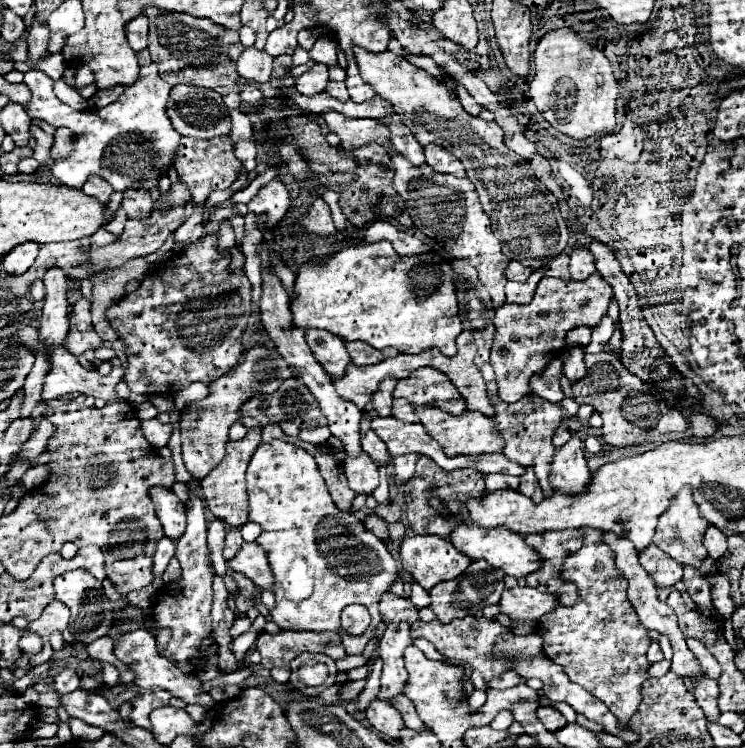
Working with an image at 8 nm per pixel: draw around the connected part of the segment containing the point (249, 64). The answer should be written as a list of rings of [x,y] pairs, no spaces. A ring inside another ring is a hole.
[[[247,48],[237,60],[239,76],[243,76],[245,80],[251,80],[255,84],[269,82],[271,66],[273,66],[273,58],[255,48]]]

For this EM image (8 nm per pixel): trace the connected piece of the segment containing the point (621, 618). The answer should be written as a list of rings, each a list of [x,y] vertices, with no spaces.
[[[581,528],[581,532],[581,550],[569,554],[561,570],[561,580],[579,586],[579,598],[573,606],[565,608],[557,604],[549,614],[539,618],[537,634],[543,638],[545,656],[563,666],[571,682],[597,696],[617,716],[619,728],[623,730],[641,702],[639,688],[649,678],[645,652],[651,640],[647,636],[647,628],[641,626],[637,612],[627,598],[627,582],[615,568],[615,554],[609,546],[601,546],[605,544],[605,532],[597,528]]]

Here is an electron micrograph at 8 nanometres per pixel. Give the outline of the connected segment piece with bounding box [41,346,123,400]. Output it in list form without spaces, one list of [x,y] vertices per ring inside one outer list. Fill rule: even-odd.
[[[63,346],[49,350],[51,372],[45,376],[43,400],[53,400],[65,394],[85,394],[93,398],[113,400],[117,396],[115,386],[121,380],[121,366],[113,368],[107,376],[101,376],[97,370],[85,370],[79,360],[69,354]]]

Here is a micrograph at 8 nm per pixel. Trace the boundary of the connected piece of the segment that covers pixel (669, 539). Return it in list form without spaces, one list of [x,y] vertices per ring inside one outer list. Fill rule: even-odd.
[[[681,488],[681,492],[677,494],[675,500],[669,506],[669,510],[661,516],[659,520],[659,528],[655,532],[655,540],[653,544],[657,544],[665,554],[669,554],[673,560],[677,560],[679,564],[689,564],[693,568],[699,568],[701,562],[707,558],[705,554],[705,546],[703,546],[703,534],[709,526],[709,522],[705,522],[705,518],[701,518],[697,504],[693,502],[691,490],[689,488]]]

